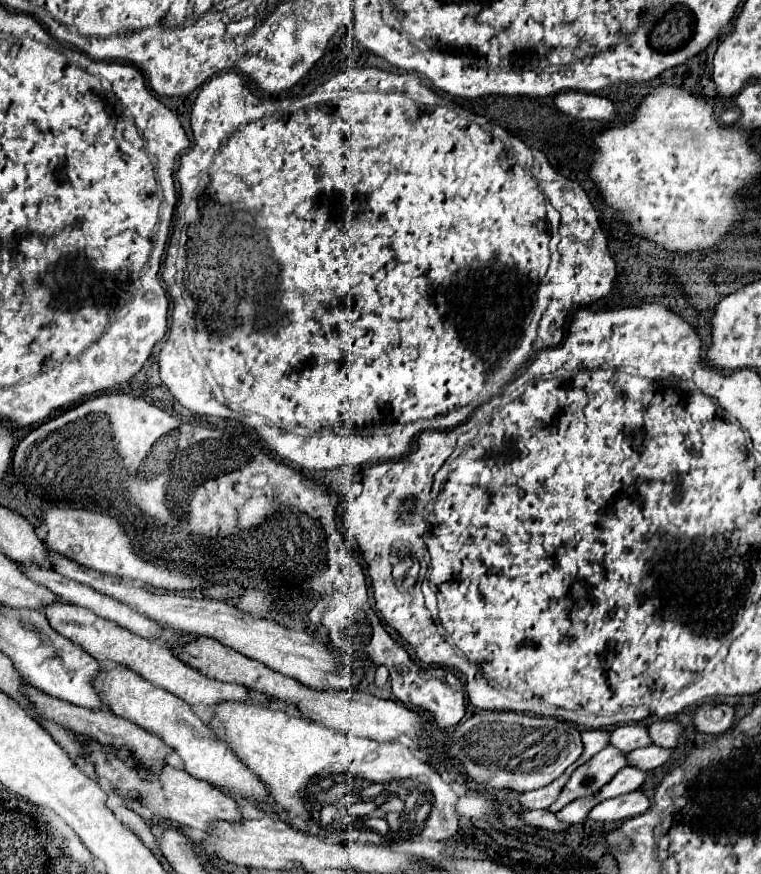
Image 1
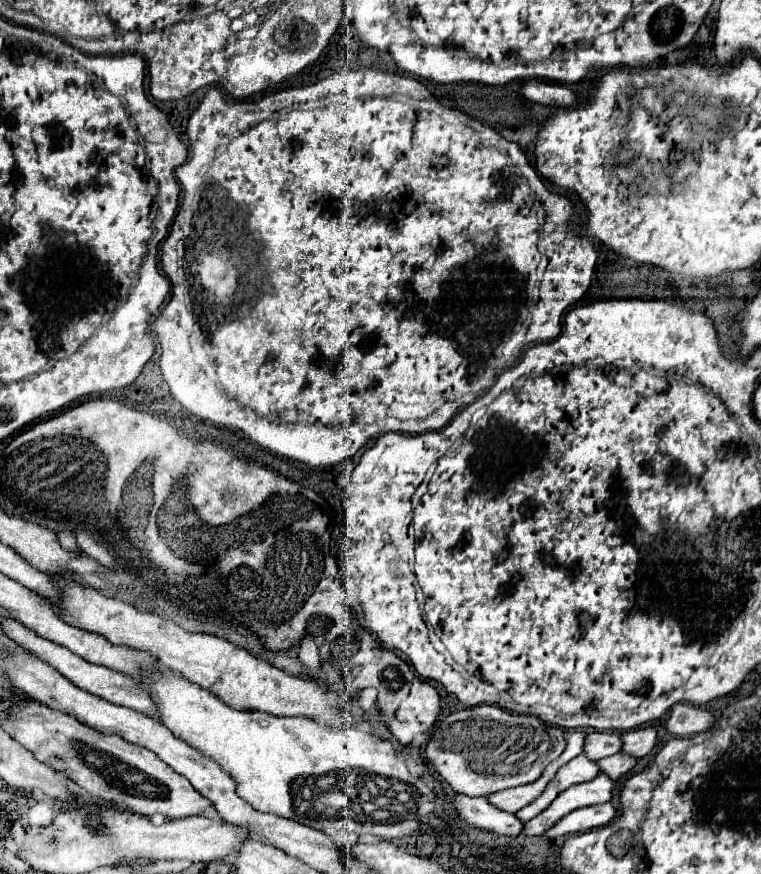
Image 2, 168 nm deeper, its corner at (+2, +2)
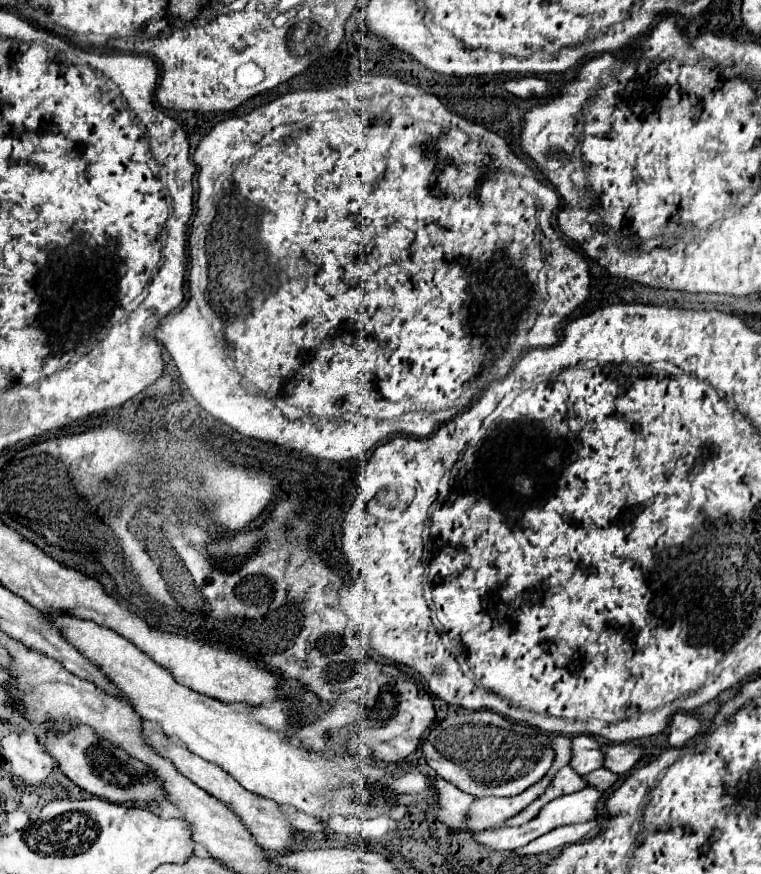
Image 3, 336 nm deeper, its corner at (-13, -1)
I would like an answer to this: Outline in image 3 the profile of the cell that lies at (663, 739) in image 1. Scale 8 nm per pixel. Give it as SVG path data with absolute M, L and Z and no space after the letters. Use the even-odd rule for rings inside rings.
M608 744L604 748L606 754L606 768L610 768L616 774L628 774L638 764L638 760L644 754L642 746L636 744Z

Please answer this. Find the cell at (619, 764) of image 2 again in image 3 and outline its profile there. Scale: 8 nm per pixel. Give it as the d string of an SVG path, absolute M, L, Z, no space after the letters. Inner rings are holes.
M598 768L598 770L590 772L590 774L586 774L584 778L586 778L586 782L588 782L590 786L596 786L598 790L606 792L606 790L610 790L612 784L616 784L622 776L614 776L612 772L608 772L608 768Z

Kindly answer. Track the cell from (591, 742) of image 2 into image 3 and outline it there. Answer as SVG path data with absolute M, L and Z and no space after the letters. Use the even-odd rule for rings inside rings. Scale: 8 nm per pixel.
M576 736L574 740L574 758L572 758L572 768L578 770L580 774L588 774L596 768L604 766L604 752L602 748L606 744L602 744L600 740L592 738L592 736Z

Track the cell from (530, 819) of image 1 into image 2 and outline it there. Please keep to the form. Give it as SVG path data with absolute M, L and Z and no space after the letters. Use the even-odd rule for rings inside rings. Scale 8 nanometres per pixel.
M455 795L453 797L455 813L475 829L493 831L499 835L519 835L523 829L523 823L513 817L513 813L505 813L499 809L493 809L485 797L467 797L467 795Z

